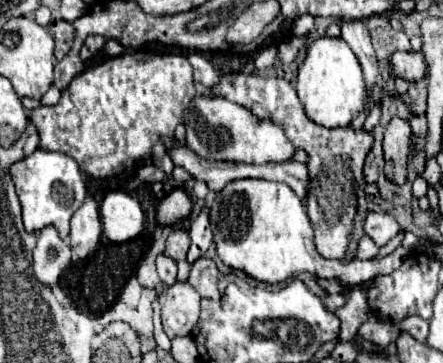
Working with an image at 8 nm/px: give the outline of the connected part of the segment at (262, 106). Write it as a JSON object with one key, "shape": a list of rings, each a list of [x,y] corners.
{"shape":[[[228,72],[228,74],[220,76],[220,82],[210,88],[210,94],[212,96],[224,96],[224,98],[236,102],[236,104],[250,108],[258,118],[272,120],[272,122],[280,124],[282,130],[286,132],[286,136],[290,138],[290,142],[296,148],[304,148],[310,154],[310,160],[308,160],[308,170],[310,170],[308,216],[310,216],[310,222],[312,222],[312,228],[314,228],[314,244],[324,258],[346,258],[348,236],[352,232],[352,222],[354,222],[354,214],[356,214],[356,190],[358,190],[358,184],[362,180],[364,158],[366,158],[368,150],[372,148],[372,134],[362,132],[362,130],[318,126],[316,122],[312,122],[304,114],[304,108],[302,108],[298,96],[296,96],[294,86],[284,78],[262,78],[262,76],[256,76],[256,74],[244,74],[244,72],[230,74]]]}

